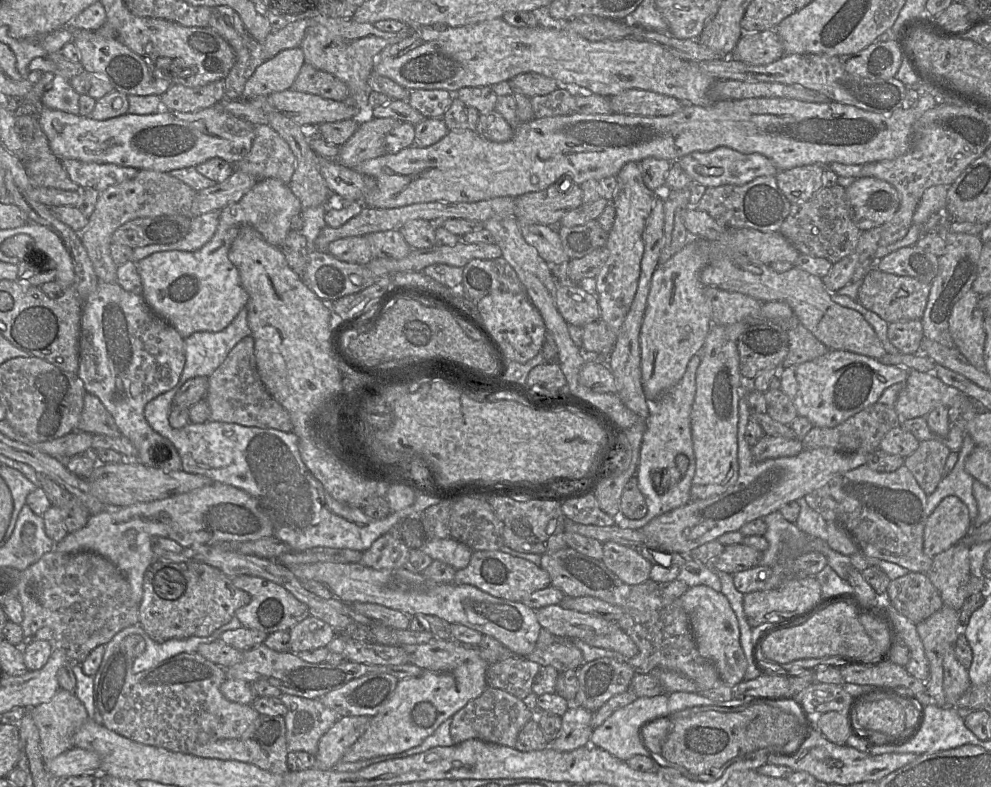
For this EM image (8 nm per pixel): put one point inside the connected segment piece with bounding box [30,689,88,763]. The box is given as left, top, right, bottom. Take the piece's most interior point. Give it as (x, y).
(57, 721)

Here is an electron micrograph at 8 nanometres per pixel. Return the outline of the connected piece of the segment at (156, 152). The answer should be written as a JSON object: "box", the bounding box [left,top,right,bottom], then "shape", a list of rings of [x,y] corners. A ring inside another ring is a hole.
{"box":[40,98,256,173],"shape":[[[41,98],[41,110],[40,110],[40,125],[42,127],[42,130],[44,131],[44,134],[48,139],[51,151],[60,161],[65,159],[74,159],[82,162],[111,163],[123,167],[133,167],[136,168],[137,170],[154,170],[157,172],[166,172],[166,173],[169,173],[170,171],[175,169],[190,166],[196,167],[198,164],[203,163],[208,159],[214,157],[222,158],[223,160],[233,165],[236,164],[238,161],[243,159],[249,153],[255,137],[255,126],[256,126],[226,111],[222,106],[222,103],[217,103],[213,106],[200,109],[194,112],[170,111],[167,108],[162,107],[161,111],[157,111],[152,114],[138,115],[138,114],[126,113],[124,115],[120,115],[105,120],[95,120],[92,119],[90,116],[82,116],[80,114],[72,114],[61,110],[47,108],[42,104],[42,98]]]}

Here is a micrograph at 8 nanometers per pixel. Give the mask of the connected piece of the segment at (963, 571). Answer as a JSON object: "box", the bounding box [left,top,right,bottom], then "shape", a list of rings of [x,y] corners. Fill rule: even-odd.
{"box":[927,541,970,611],"shape":[[[960,541],[935,555],[927,577],[939,591],[943,606],[960,611],[968,597],[970,546]]]}

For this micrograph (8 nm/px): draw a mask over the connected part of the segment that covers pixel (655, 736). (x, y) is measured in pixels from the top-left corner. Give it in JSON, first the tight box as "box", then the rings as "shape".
{"box":[641,705,723,754],"shape":[[[718,705],[693,706],[690,708],[685,708],[685,709],[676,711],[676,712],[672,712],[667,716],[660,717],[660,718],[657,718],[653,721],[650,721],[647,724],[645,724],[641,729],[642,741],[650,752],[654,752],[656,754],[661,754],[662,745],[665,742],[665,740],[666,740],[670,730],[671,730],[671,726],[676,719],[692,716],[694,714],[698,714],[701,712],[706,712],[706,711],[711,711],[711,710],[718,711],[719,707],[723,707],[723,706],[718,706]]]}

